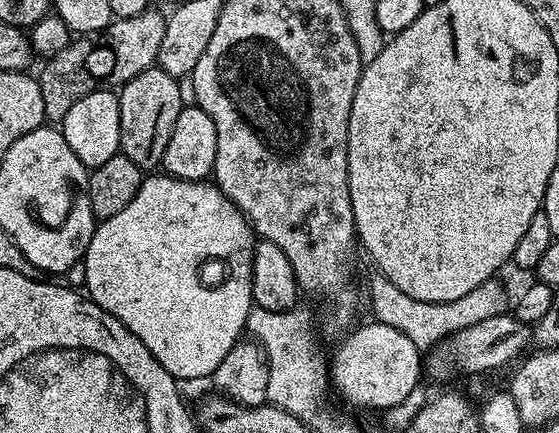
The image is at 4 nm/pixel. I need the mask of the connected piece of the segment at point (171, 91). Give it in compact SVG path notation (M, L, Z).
M155 65L144 69L144 73L136 73L136 77L121 84L117 92L120 105L120 151L128 157L128 161L136 161L140 168L157 168L164 157L164 149L168 149L176 117L180 117L183 108L178 82L164 73L162 67Z

